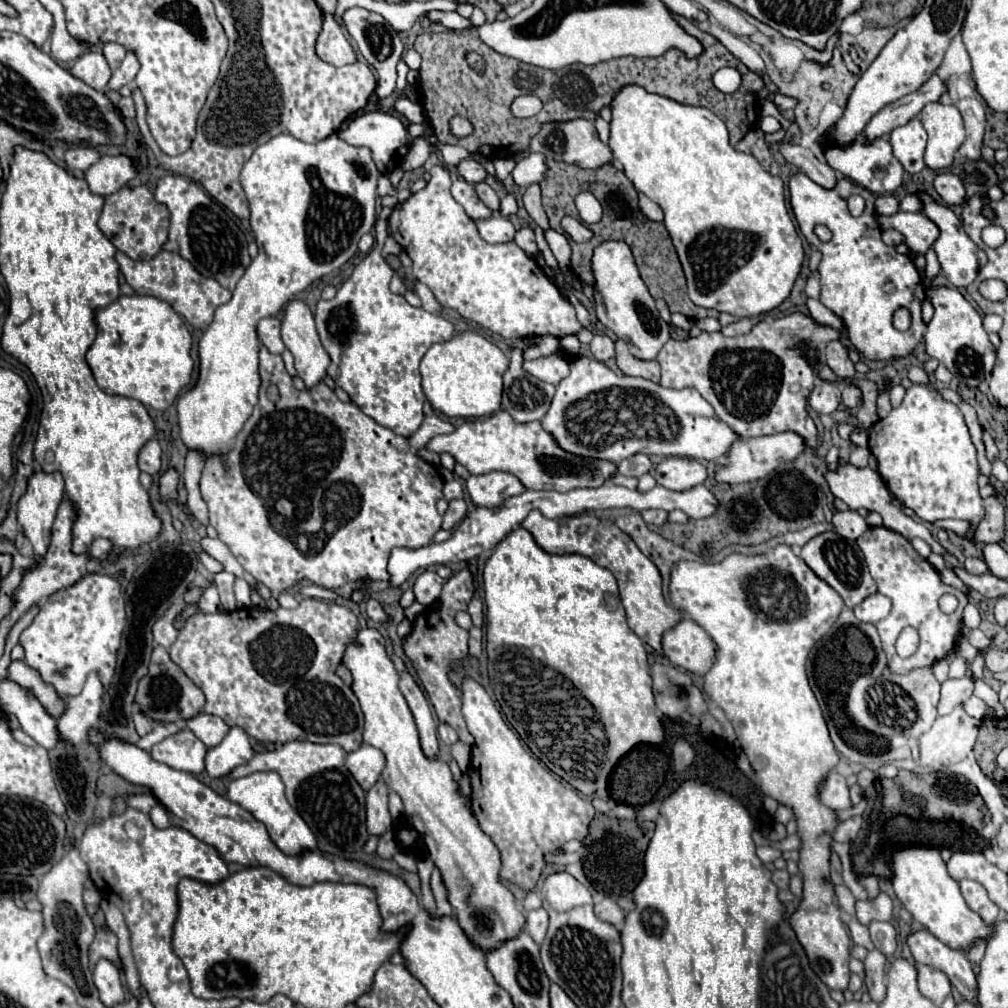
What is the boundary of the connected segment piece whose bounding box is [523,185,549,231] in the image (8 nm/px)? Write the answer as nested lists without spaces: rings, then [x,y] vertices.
[[[529,185],[527,191],[523,193],[523,207],[527,209],[527,213],[531,215],[531,219],[535,221],[535,225],[539,225],[543,231],[549,229],[549,219],[541,207],[541,191],[539,185]]]

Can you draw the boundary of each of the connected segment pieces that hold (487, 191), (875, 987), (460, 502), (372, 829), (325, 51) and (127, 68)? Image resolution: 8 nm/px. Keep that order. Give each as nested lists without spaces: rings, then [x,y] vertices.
[[[477,183],[477,185],[475,185],[475,191],[477,191],[479,199],[481,199],[491,211],[499,211],[499,197],[497,197],[497,193],[495,193],[487,183]]]
[[[871,949],[865,959],[865,985],[873,1001],[883,1001],[885,997],[885,963],[887,957],[879,949]]]
[[[454,499],[449,502],[447,513],[443,515],[443,529],[451,531],[467,513],[467,504],[463,499]]]
[[[381,779],[367,793],[367,829],[371,835],[383,835],[393,825],[387,809],[387,795],[389,789]]]
[[[333,15],[323,17],[323,27],[321,27],[321,35],[317,37],[315,51],[321,61],[327,61],[337,67],[357,61],[353,47],[349,45],[341,25],[335,21]]]
[[[129,51],[127,57],[125,57],[125,61],[121,63],[121,67],[111,75],[111,81],[107,83],[107,87],[117,91],[117,89],[121,89],[123,85],[133,85],[133,79],[135,79],[137,71],[139,71],[139,61],[137,61],[137,57]]]

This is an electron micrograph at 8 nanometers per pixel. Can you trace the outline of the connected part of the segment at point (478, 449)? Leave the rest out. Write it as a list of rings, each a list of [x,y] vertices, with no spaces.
[[[507,411],[465,421],[453,433],[433,437],[427,443],[427,449],[435,453],[449,453],[471,475],[489,471],[513,473],[527,489],[555,489],[565,493],[577,487],[599,487],[615,473],[615,463],[571,455],[555,443],[551,433],[543,431],[539,421],[517,423]]]

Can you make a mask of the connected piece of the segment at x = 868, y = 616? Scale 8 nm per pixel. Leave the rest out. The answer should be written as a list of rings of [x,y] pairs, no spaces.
[[[873,593],[861,605],[855,607],[855,617],[861,619],[863,623],[877,623],[885,619],[889,611],[891,611],[891,599],[887,599],[881,593]]]

